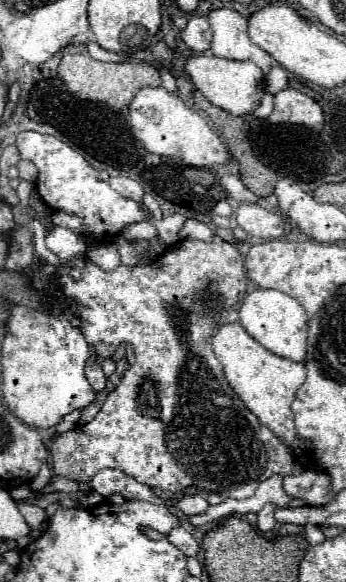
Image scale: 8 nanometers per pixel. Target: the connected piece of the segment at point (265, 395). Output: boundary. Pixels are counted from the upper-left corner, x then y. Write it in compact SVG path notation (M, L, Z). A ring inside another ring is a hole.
M239 322L219 326L217 334L213 336L213 352L223 366L229 386L237 392L237 396L245 402L245 406L259 418L259 422L265 424L269 430L273 430L281 440L285 440L285 444L293 446L297 454L303 454L309 448L309 444L297 438L293 412L289 406L293 402L295 392L305 382L305 366L265 350L255 338L251 338L245 332L245 328Z

